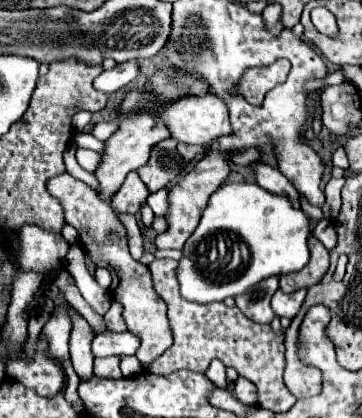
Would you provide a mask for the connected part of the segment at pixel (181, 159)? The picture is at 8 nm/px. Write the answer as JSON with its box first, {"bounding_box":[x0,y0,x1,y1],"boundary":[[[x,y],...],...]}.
{"bounding_box":[137,137,209,193],"boundary":[[[171,137],[163,139],[151,149],[149,161],[141,169],[137,169],[137,173],[151,193],[159,191],[167,187],[197,153],[205,153],[207,147],[209,145],[205,147],[185,145],[185,143],[173,141]]]}

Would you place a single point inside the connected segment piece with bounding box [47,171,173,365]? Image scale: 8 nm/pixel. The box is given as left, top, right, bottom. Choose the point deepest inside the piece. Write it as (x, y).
(145, 313)

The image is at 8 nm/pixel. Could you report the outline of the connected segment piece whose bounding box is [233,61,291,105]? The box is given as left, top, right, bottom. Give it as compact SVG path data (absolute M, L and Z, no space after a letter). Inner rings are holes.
M275 61L273 65L261 69L257 67L247 69L245 77L237 85L237 89L233 89L233 93L241 93L251 105L261 105L267 91L271 91L275 85L285 83L289 69L291 69L289 61Z

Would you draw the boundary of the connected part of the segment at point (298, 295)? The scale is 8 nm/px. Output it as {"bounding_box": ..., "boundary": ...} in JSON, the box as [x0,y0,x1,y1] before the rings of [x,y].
{"bounding_box":[271,289,307,319],"boundary":[[[277,289],[275,295],[273,295],[273,299],[271,299],[271,307],[273,307],[275,315],[277,317],[289,317],[289,319],[293,319],[297,315],[303,299],[305,299],[305,293],[307,293],[305,289],[297,289],[293,293],[283,293],[281,289]]]}

